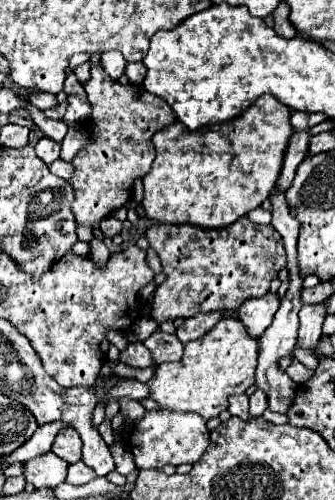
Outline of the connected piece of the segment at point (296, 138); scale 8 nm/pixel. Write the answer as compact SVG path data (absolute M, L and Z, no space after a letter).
M302 131L302 133L294 133L290 137L290 143L288 143L288 149L286 149L286 157L284 157L284 167L282 167L282 173L280 173L280 179L278 179L278 189L280 191L286 191L294 179L296 169L300 164L300 161L308 155L308 143L310 143L310 131Z

